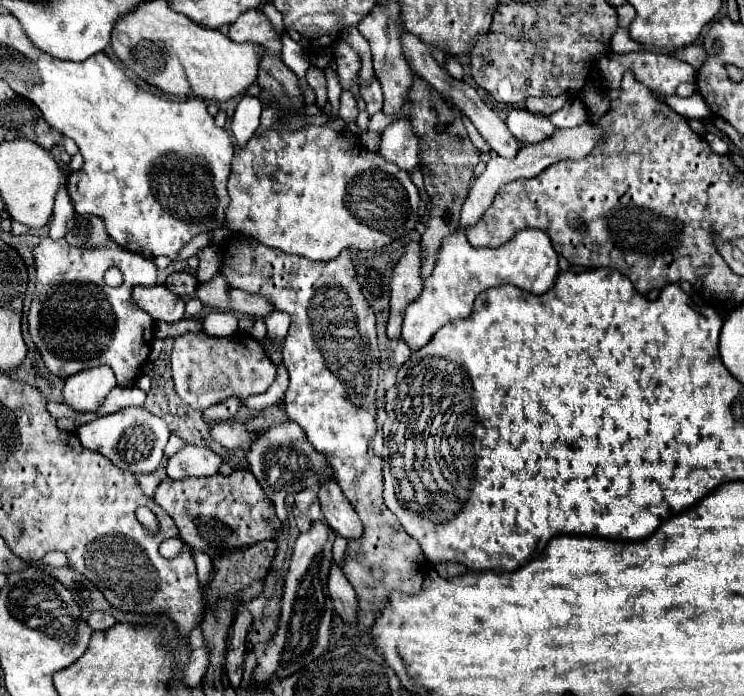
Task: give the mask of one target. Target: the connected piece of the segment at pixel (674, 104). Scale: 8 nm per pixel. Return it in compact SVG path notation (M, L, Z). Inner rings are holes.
M653 92L654 96L668 103L676 113L680 113L682 117L686 119L708 119L710 117L710 109L706 105L706 101L700 97L700 95L692 95L688 99L682 99L678 95L672 95L670 97L665 97L657 92Z

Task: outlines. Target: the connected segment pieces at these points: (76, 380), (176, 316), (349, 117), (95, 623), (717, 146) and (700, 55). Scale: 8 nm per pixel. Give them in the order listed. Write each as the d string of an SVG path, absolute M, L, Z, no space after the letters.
M108 365L84 369L66 379L64 401L80 413L96 411L116 385L114 371Z
M164 285L154 287L136 287L134 289L134 303L144 313L148 311L156 321L174 323L184 317L184 301L164 289Z
M344 91L340 95L340 117L346 121L346 123L356 123L356 117L358 117L358 107L356 107L356 95Z
M94 611L94 613L88 617L88 625L90 625L94 631L106 631L106 629L110 629L114 623L116 623L116 619L114 619L110 613L104 613L104 611Z
M708 133L708 135L706 135L706 141L710 143L712 151L716 151L716 153L720 153L720 155L726 155L726 153L728 153L728 145L726 145L726 141L724 141L724 139L720 139L718 135Z
M688 45L686 49L678 51L674 57L678 57L680 61L686 61L686 63L690 63L694 69L698 69L698 67L704 63L704 49L698 47L698 45Z

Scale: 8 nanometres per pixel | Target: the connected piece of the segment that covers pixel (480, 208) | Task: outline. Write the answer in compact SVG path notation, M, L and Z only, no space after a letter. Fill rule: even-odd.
M584 123L580 127L574 127L574 129L558 129L550 139L538 143L538 145L524 145L520 149L520 153L512 159L504 159L504 157L492 157L488 163L486 163L486 169L480 177L474 179L470 191L468 191L468 197L464 201L464 207L462 207L462 217L460 217L460 229L466 229L468 225L474 225L480 221L482 213L490 207L496 191L514 181L514 179L530 179L530 177L536 177L538 173L542 173L546 167L550 167L552 163L558 163L558 161L564 161L564 159L584 159L600 141L604 139L604 135L600 133L600 129L596 129L592 123Z

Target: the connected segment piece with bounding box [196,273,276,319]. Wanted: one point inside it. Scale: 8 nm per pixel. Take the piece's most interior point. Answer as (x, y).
(216, 293)

